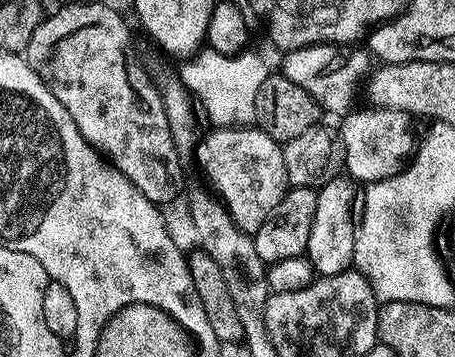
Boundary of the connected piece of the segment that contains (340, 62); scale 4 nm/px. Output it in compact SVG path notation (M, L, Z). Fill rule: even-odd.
M329 43L289 50L283 56L286 58L282 61L281 76L286 77L292 83L296 83L296 87L308 91L310 98L317 101L325 112L327 109L330 113L345 114L351 108L350 96L353 95L358 81L371 68L372 58L369 52L362 47L351 48L347 52L350 53L347 57L342 53L345 52L339 46Z

